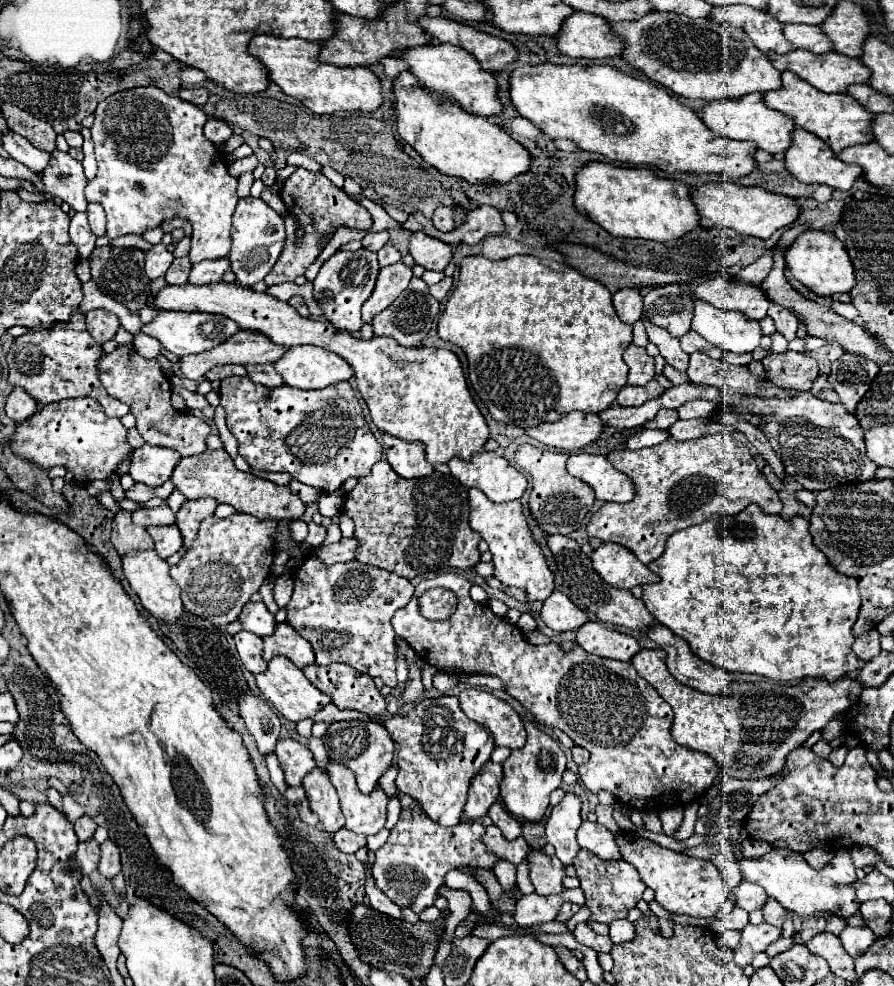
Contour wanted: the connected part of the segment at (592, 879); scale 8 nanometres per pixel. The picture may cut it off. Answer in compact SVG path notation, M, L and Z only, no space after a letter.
M579 849L577 857L573 859L573 867L577 869L577 877L581 881L581 889L585 893L585 907L591 911L589 921L599 921L609 925L615 919L625 919L629 909L633 909L645 891L645 883L641 881L637 869L619 859L619 861L601 861L593 857L593 853Z

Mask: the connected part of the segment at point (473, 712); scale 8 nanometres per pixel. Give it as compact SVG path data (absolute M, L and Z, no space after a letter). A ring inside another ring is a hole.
M477 687L461 691L459 701L471 721L489 729L495 745L509 749L521 749L525 745L527 733L523 721L509 703Z

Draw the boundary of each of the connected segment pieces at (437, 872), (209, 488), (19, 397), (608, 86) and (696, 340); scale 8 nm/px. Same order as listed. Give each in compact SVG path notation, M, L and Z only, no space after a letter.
M421 807L403 809L399 823L391 829L387 843L375 851L375 863L371 867L371 875L375 885L399 907L409 907L417 915L431 907L437 899L437 891L445 885L445 875L457 867L489 869L493 871L499 861L495 853L491 853L485 843L485 825L481 821L459 821L453 827L443 827L433 823Z
M207 449L201 455L181 457L173 477L175 487L187 497L187 499L199 499L199 497L213 497L217 503L233 505L239 513L247 513L257 517L259 521L281 521L281 519L299 519L305 513L303 501L291 493L289 487L277 485L265 479L259 479L251 473L239 471L233 465L233 459L225 449Z
M15 387L11 391L11 395L7 397L5 411L7 411L7 417L13 419L15 423L25 421L27 417L31 417L37 411L37 401L33 401L33 397L25 389Z
M523 65L511 75L511 101L521 117L535 123L551 139L569 139L583 151L601 153L617 163L655 165L665 173L721 173L729 179L747 177L757 167L757 145L753 141L723 137L709 129L691 107L685 107L677 97L669 95L665 87L637 79L609 65Z
M689 331L689 333L685 333L681 337L681 347L689 355L695 353L695 351L701 351L701 353L713 357L713 359L721 359L723 357L723 351L721 349L717 349L715 345L709 345L709 341L705 341L699 333L693 333L693 331Z

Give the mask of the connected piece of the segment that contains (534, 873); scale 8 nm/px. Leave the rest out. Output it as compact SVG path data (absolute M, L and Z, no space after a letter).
M529 849L527 865L529 865L529 879L537 895L557 895L565 889L561 885L565 877L565 867L561 865L561 861L557 861L555 855L549 857L541 849Z

